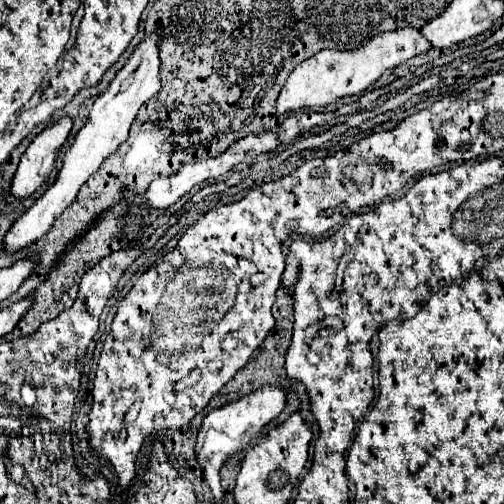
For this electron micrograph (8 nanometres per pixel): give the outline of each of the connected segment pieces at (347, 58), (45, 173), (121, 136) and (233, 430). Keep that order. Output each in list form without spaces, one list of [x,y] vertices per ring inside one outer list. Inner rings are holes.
[[[406,27],[396,29],[390,33],[382,33],[374,39],[370,39],[364,47],[356,51],[332,51],[322,49],[314,57],[300,63],[290,77],[286,79],[286,85],[282,87],[278,99],[276,99],[276,115],[284,115],[288,111],[304,109],[304,107],[326,107],[332,103],[338,103],[342,97],[358,95],[372,87],[380,79],[380,75],[388,69],[398,67],[400,63],[426,53],[430,49],[430,43],[420,35],[418,29]]]
[[[68,117],[60,119],[58,123],[46,127],[38,133],[28,149],[24,151],[18,169],[14,173],[10,193],[16,199],[30,197],[52,173],[60,147],[66,143],[66,137],[72,129],[72,121]]]
[[[156,31],[148,39],[144,39],[134,49],[134,53],[130,55],[128,63],[116,73],[116,77],[112,79],[108,89],[96,99],[96,103],[94,103],[94,107],[90,111],[88,121],[76,133],[76,139],[74,139],[72,147],[64,155],[64,165],[62,165],[56,181],[48,187],[48,191],[42,197],[38,197],[34,201],[34,205],[6,233],[6,237],[4,237],[4,251],[6,253],[22,251],[24,247],[28,247],[34,241],[38,241],[40,237],[44,237],[52,229],[54,221],[62,215],[62,211],[76,199],[80,187],[88,181],[88,177],[92,173],[96,173],[100,169],[102,161],[108,155],[112,155],[126,141],[128,129],[130,129],[134,117],[138,115],[138,109],[150,97],[154,97],[154,93],[160,91],[160,79],[158,79],[158,67],[160,67],[158,41],[160,41],[160,31]]]
[[[262,387],[262,389],[256,389],[254,393],[234,401],[234,403],[228,403],[220,409],[214,409],[210,411],[204,421],[202,421],[202,427],[198,431],[198,437],[196,437],[196,459],[204,471],[204,479],[208,481],[210,489],[212,489],[212,497],[216,501],[222,501],[222,487],[220,487],[220,469],[222,465],[228,461],[230,455],[246,449],[252,439],[256,439],[260,435],[260,431],[280,415],[280,411],[284,409],[284,403],[286,403],[286,395],[284,395],[284,389],[278,389],[278,387]]]

